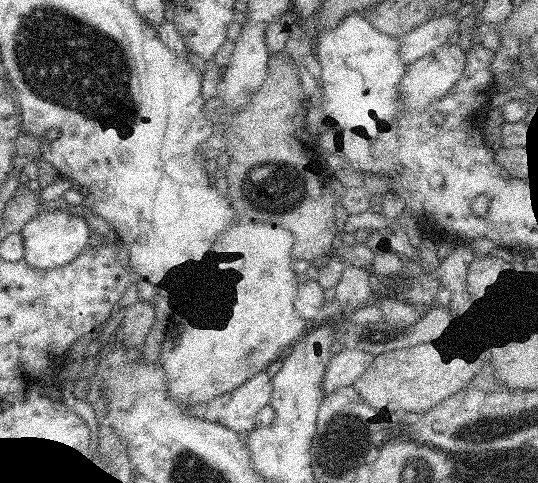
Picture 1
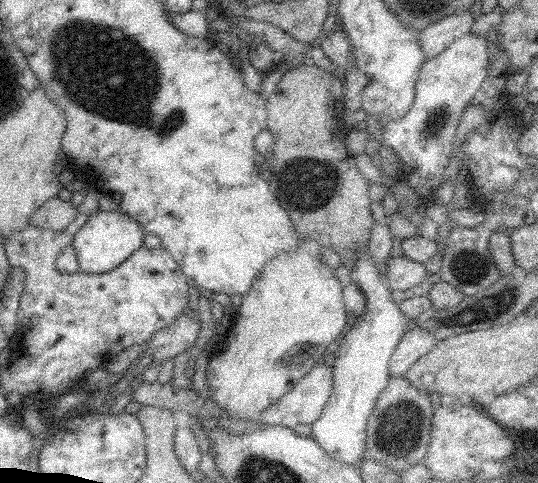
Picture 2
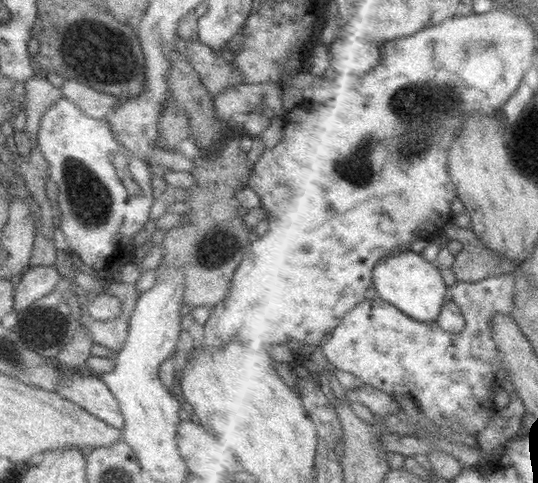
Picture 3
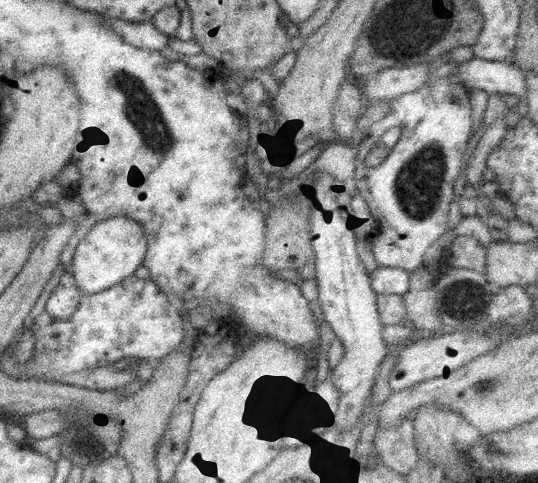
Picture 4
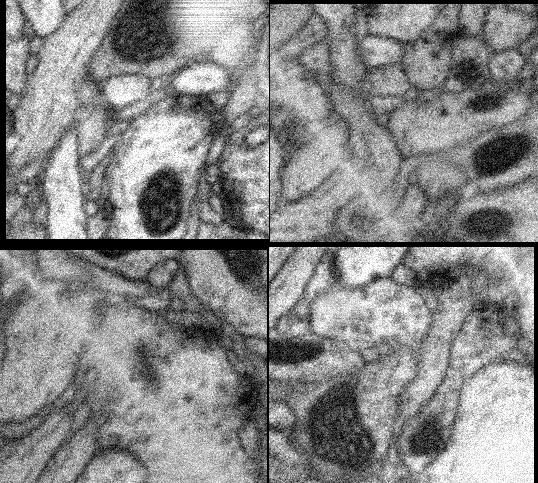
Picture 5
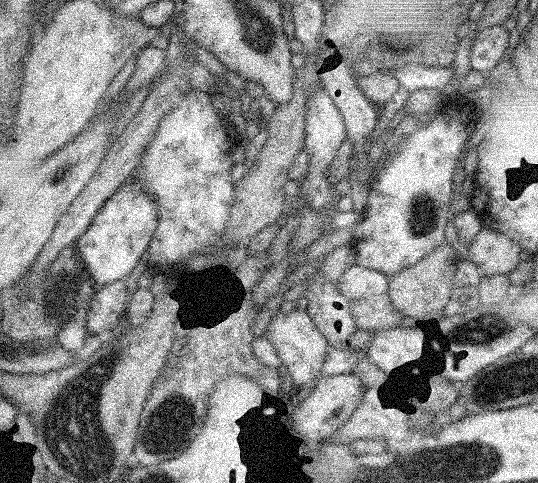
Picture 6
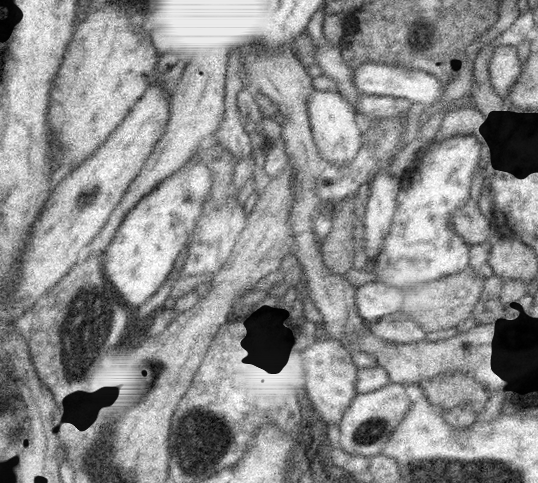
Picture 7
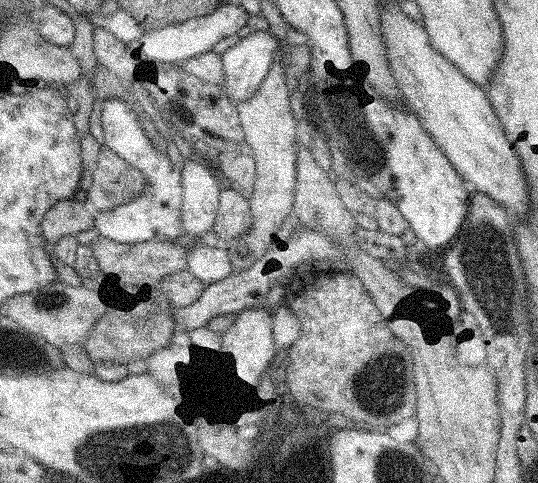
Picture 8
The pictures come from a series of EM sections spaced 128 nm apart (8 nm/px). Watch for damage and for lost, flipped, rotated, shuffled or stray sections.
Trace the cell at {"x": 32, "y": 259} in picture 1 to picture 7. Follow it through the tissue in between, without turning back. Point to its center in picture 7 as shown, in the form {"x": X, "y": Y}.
{"x": 151, "y": 236}

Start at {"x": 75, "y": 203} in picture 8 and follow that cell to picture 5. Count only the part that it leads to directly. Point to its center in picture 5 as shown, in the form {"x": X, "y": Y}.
{"x": 503, "y": 28}

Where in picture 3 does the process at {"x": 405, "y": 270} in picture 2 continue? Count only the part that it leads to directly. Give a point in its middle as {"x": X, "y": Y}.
{"x": 113, "y": 334}

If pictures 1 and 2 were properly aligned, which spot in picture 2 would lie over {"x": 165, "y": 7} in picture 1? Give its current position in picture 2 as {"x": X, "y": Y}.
{"x": 196, "y": 9}

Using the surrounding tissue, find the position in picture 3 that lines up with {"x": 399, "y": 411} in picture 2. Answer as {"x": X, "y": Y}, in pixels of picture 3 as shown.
{"x": 113, "y": 470}

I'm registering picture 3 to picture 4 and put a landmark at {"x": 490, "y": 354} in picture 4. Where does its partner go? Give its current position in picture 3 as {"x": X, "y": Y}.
{"x": 17, "y": 382}

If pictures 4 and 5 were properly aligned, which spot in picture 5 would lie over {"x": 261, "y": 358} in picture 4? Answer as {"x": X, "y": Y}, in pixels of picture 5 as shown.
{"x": 520, "y": 356}

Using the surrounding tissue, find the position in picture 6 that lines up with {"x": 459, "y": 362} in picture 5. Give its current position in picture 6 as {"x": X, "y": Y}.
{"x": 200, "y": 364}

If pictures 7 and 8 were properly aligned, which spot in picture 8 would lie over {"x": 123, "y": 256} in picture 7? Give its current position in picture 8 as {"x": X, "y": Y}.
{"x": 451, "y": 207}

